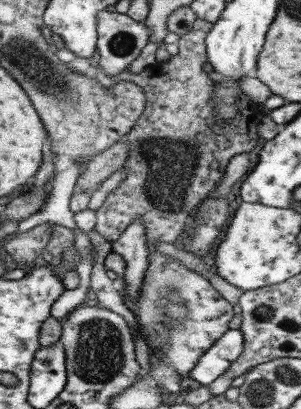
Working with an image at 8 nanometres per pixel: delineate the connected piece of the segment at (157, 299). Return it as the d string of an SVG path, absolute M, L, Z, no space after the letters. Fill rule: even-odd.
M159 252L149 254L147 259L139 294L135 300L124 298L125 306L132 312L140 334L152 350L150 353L158 355L178 374L179 379L185 378L200 355L229 329L228 322L234 314L232 305L222 299L202 275L188 271L176 259ZM172 293L187 308L187 316L179 322L169 322L169 314L163 306Z

